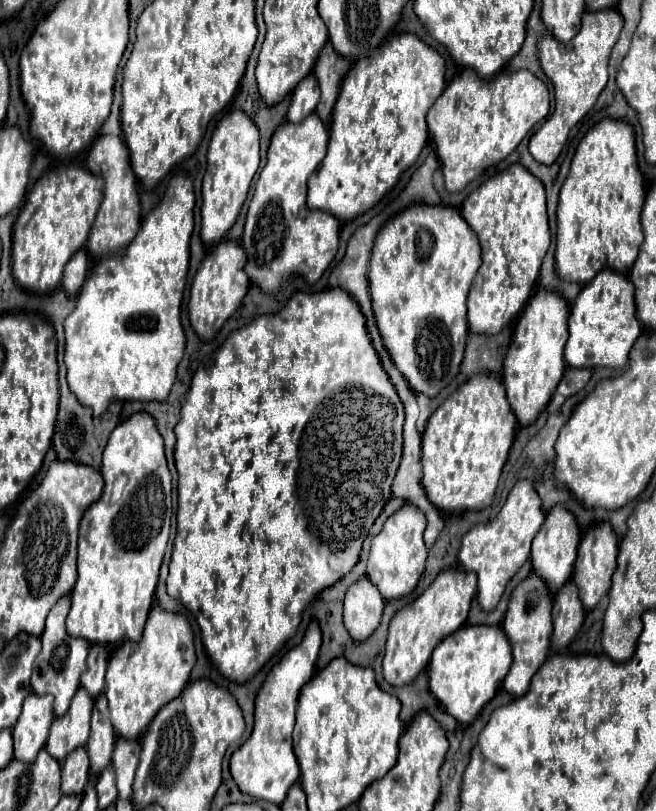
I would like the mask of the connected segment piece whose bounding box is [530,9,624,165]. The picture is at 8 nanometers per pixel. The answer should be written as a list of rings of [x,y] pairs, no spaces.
[[[602,9],[602,11],[584,13],[580,31],[568,45],[558,45],[558,41],[548,31],[538,39],[536,55],[540,67],[554,85],[554,113],[530,137],[530,155],[538,163],[552,165],[560,155],[570,135],[570,129],[596,105],[598,95],[608,81],[606,69],[608,69],[612,47],[616,45],[622,29],[624,29],[624,17],[620,17],[616,9]]]

